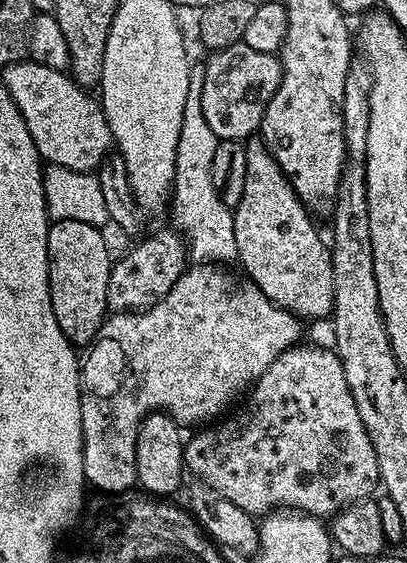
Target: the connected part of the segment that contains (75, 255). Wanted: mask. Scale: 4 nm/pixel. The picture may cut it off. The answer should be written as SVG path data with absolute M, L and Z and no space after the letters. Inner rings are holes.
M61 220L47 227L47 259L49 260L49 292L53 316L61 324L61 332L76 348L90 347L99 329L109 317L107 293L113 257L107 251L104 231L84 221Z

